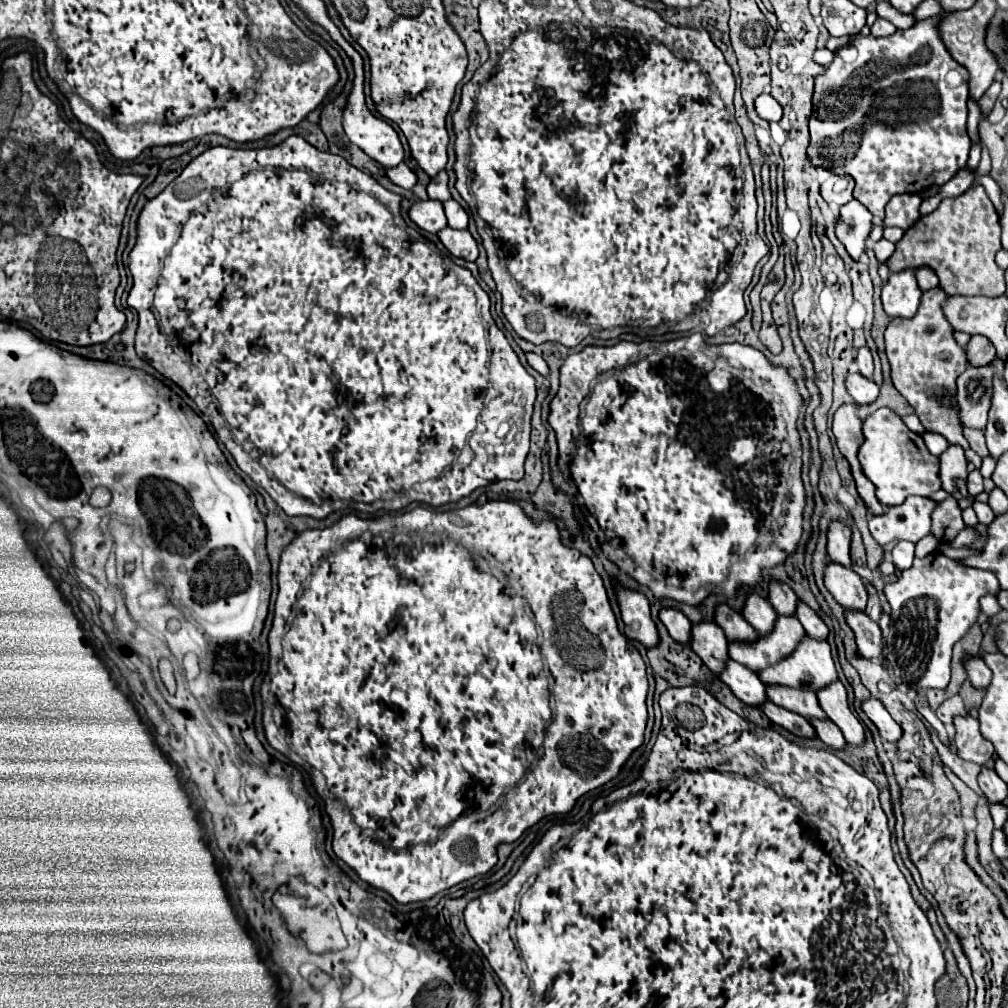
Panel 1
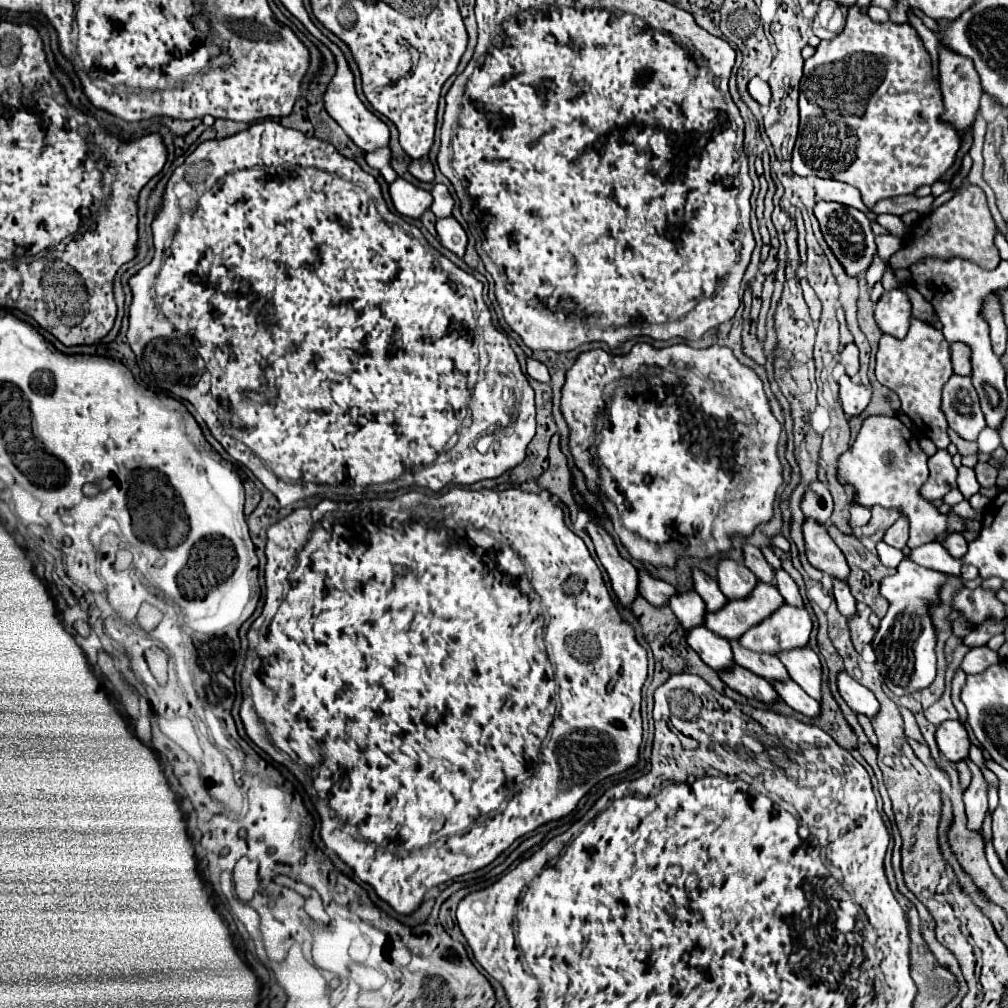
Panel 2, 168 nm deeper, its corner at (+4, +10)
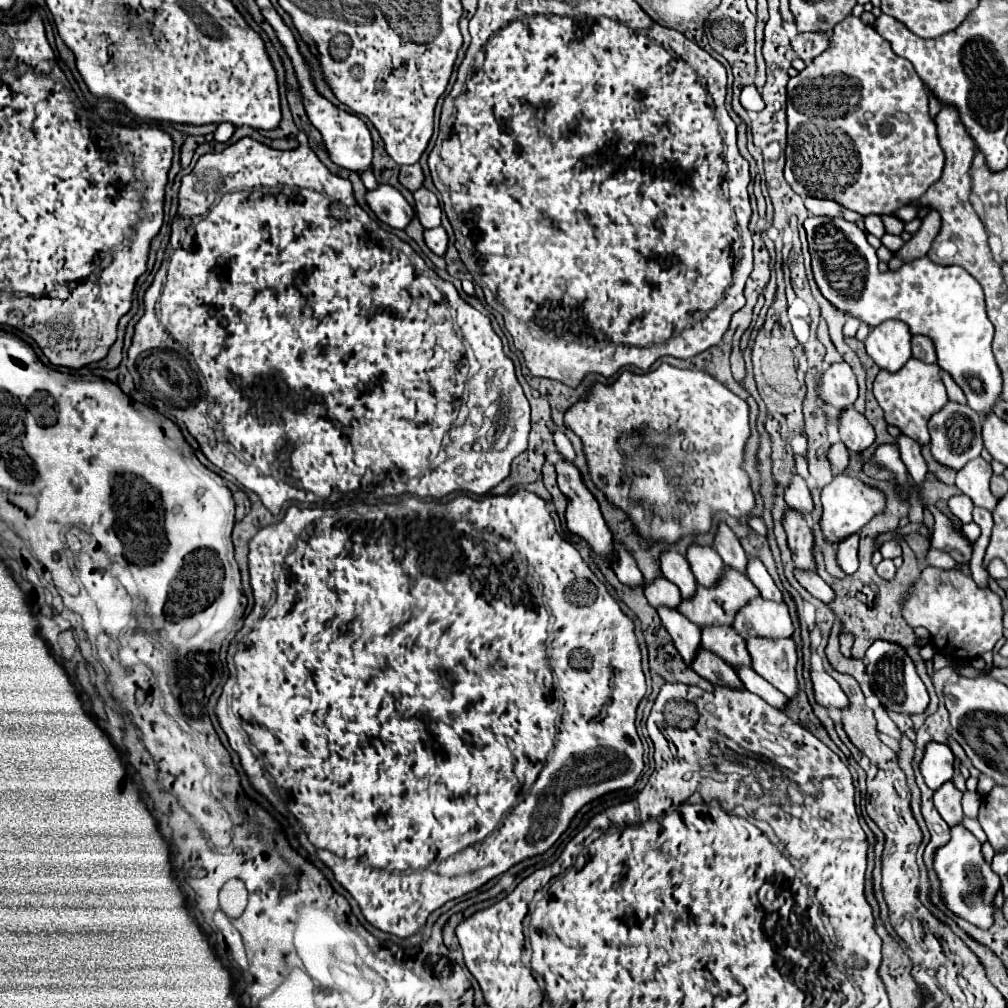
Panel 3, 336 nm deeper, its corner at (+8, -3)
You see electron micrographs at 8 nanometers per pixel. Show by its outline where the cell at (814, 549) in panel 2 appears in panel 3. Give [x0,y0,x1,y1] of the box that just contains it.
[784,507,814,571]

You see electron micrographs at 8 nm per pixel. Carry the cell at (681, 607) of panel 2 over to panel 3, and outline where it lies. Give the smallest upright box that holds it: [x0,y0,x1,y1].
[644,577,680,607]

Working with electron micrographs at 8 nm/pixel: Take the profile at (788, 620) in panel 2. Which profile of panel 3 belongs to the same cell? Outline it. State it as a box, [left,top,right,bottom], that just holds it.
[734,597,792,639]

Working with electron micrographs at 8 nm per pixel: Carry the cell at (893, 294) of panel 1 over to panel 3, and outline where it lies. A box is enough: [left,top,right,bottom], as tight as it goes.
[864,319,912,373]

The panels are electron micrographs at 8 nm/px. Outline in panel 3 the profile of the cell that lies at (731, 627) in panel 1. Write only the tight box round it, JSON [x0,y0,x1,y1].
[660,551,696,599]

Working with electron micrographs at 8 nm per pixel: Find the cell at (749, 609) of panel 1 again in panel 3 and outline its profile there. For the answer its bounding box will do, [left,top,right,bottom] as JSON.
[686,545,724,587]

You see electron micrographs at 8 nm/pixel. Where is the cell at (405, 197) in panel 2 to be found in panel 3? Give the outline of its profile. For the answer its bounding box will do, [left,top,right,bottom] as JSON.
[366,185,414,229]

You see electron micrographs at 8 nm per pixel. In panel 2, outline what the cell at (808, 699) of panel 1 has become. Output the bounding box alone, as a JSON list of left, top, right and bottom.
[732,640,792,682]

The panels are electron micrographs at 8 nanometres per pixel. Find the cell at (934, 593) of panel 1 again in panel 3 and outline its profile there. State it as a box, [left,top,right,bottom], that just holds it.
[866,641,928,715]

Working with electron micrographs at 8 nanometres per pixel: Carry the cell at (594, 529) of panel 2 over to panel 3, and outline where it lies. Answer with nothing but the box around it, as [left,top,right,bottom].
[556,459,612,559]

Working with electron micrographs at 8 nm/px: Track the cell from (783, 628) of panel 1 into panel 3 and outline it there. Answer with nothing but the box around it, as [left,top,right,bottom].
[678,567,758,627]

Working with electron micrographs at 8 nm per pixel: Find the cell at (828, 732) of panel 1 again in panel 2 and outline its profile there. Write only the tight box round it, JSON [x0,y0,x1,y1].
[774,682,822,718]

